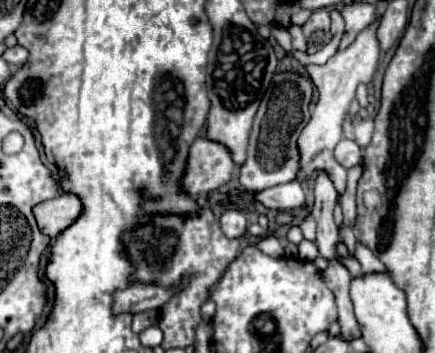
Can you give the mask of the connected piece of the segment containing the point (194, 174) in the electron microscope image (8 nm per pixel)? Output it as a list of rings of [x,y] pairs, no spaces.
[[[204,137],[196,139],[188,149],[188,171],[184,171],[184,191],[188,195],[206,195],[228,183],[236,165],[228,149]]]

